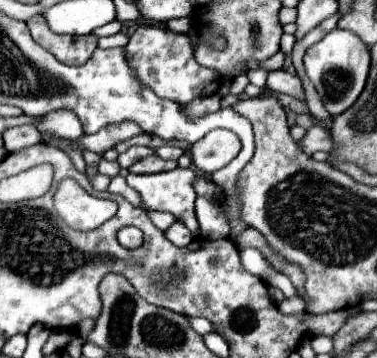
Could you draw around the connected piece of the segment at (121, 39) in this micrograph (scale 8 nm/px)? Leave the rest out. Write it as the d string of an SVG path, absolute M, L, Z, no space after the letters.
M116 33L116 35L110 35L110 37L100 37L98 47L102 47L102 49L108 49L108 47L124 47L126 43L128 43L128 35L126 33Z

